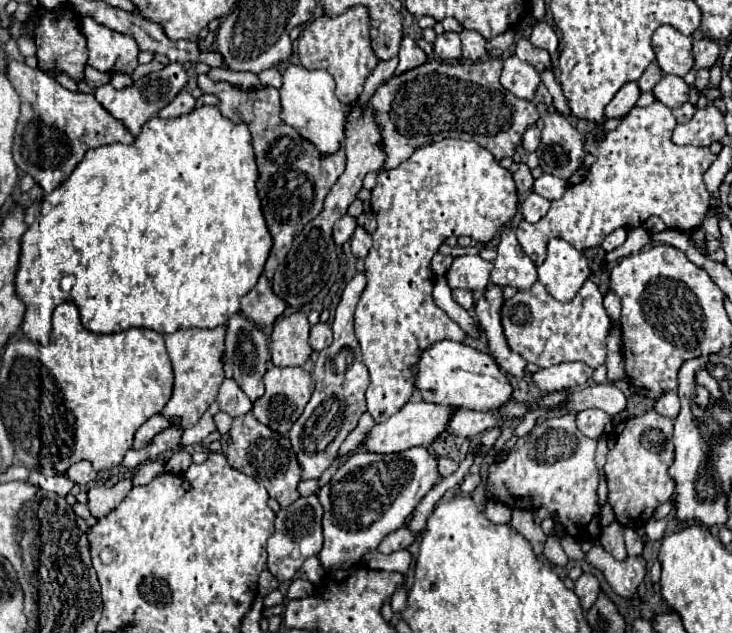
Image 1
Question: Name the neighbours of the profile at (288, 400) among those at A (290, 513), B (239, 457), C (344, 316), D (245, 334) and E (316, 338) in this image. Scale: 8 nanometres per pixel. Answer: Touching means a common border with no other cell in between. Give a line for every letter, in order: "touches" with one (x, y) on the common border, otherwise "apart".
A: apart
B: touches (266, 425)
C: touches (307, 402)
D: touches (264, 385)
E: apart

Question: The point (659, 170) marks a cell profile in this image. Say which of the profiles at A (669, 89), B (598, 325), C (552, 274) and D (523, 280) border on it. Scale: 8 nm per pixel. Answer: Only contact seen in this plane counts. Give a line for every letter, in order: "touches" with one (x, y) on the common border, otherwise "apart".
A: touches (664, 104)
B: apart
C: touches (563, 240)
D: touches (523, 249)

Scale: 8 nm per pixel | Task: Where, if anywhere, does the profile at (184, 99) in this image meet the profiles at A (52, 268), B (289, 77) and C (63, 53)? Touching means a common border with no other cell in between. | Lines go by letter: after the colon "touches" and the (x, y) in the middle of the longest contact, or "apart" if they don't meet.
A: touches (176, 116)
B: apart
C: apart

